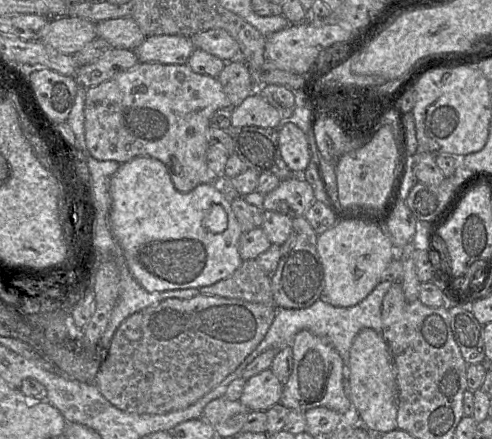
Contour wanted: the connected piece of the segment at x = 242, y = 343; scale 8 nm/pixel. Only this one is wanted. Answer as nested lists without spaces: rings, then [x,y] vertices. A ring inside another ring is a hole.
[[[199,294],[192,298],[166,298],[127,317],[102,354],[95,377],[101,394],[118,409],[137,414],[163,414],[186,408],[215,388],[258,346],[269,330],[275,305]]]

